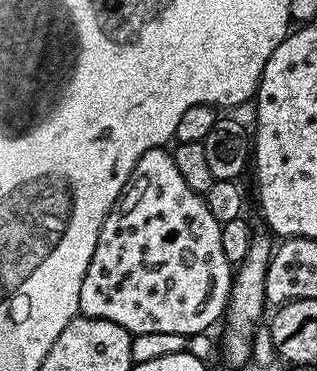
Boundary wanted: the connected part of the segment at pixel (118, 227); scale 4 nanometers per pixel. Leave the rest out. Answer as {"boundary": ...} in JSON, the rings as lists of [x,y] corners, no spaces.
{"boundary":[[[161,148],[146,152],[138,160],[138,164],[132,173],[132,179],[128,181],[124,193],[120,195],[120,201],[108,213],[102,224],[98,244],[94,248],[94,256],[90,260],[90,268],[82,280],[79,313],[85,318],[101,318],[102,320],[110,320],[114,324],[122,324],[122,328],[126,328],[134,336],[146,332],[174,332],[175,334],[189,336],[211,331],[211,326],[219,318],[221,321],[225,317],[234,273],[233,263],[228,262],[226,255],[222,252],[221,225],[218,220],[214,220],[214,216],[210,216],[210,208],[206,208],[203,197],[195,194],[190,188],[190,184],[186,184],[186,180],[182,180],[182,175],[178,173],[178,167],[174,164],[172,155],[167,149]]]}

